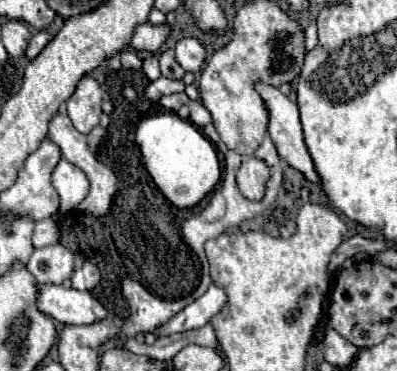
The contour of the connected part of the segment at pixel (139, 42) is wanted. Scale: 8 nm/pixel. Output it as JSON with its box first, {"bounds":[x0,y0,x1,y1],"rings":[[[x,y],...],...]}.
{"bounds":[130,23,168,53],"rings":[[[142,23],[134,29],[134,35],[130,39],[130,47],[136,51],[150,51],[150,53],[158,53],[158,49],[164,45],[168,37],[168,27],[166,25],[150,25],[150,23]]]}

